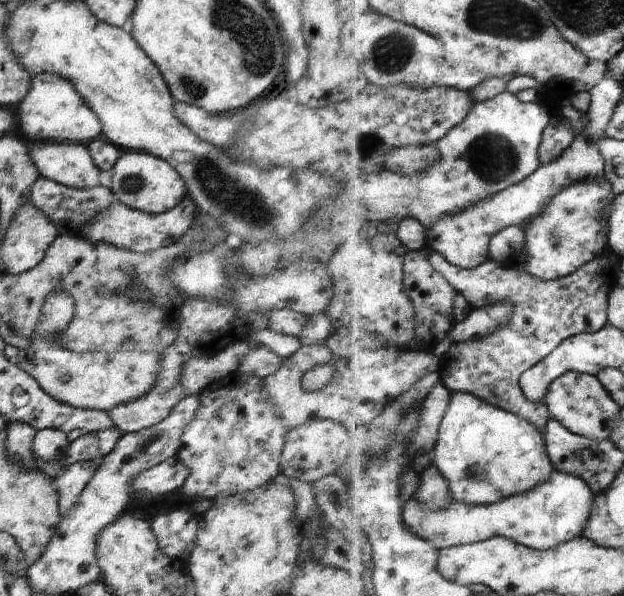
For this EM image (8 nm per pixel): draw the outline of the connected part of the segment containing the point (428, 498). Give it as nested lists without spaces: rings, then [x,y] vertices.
[[[435,464],[429,466],[421,475],[421,487],[415,496],[424,506],[432,510],[448,508],[457,502],[451,482]]]

